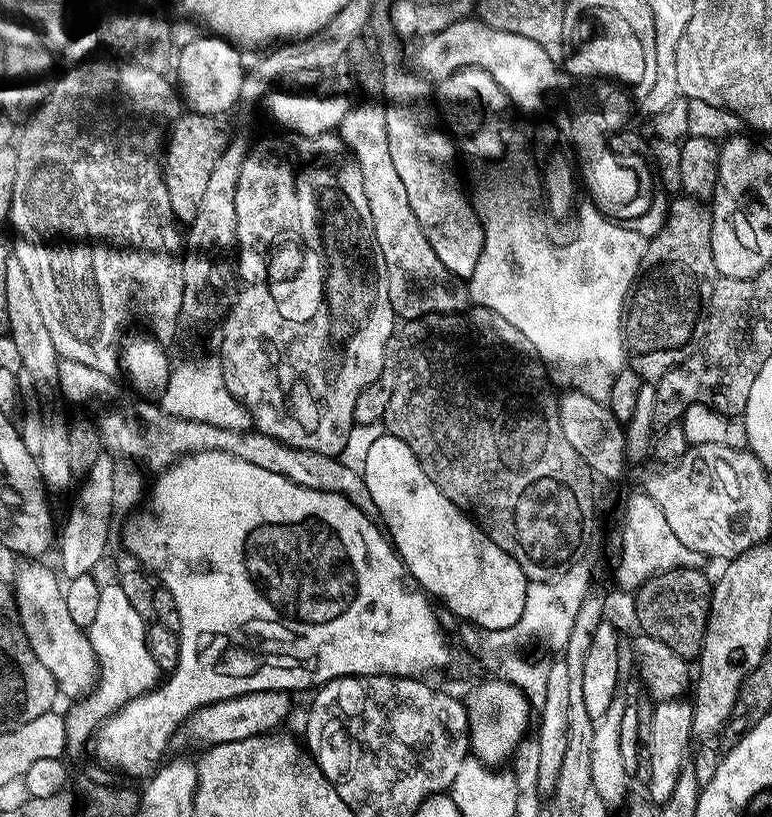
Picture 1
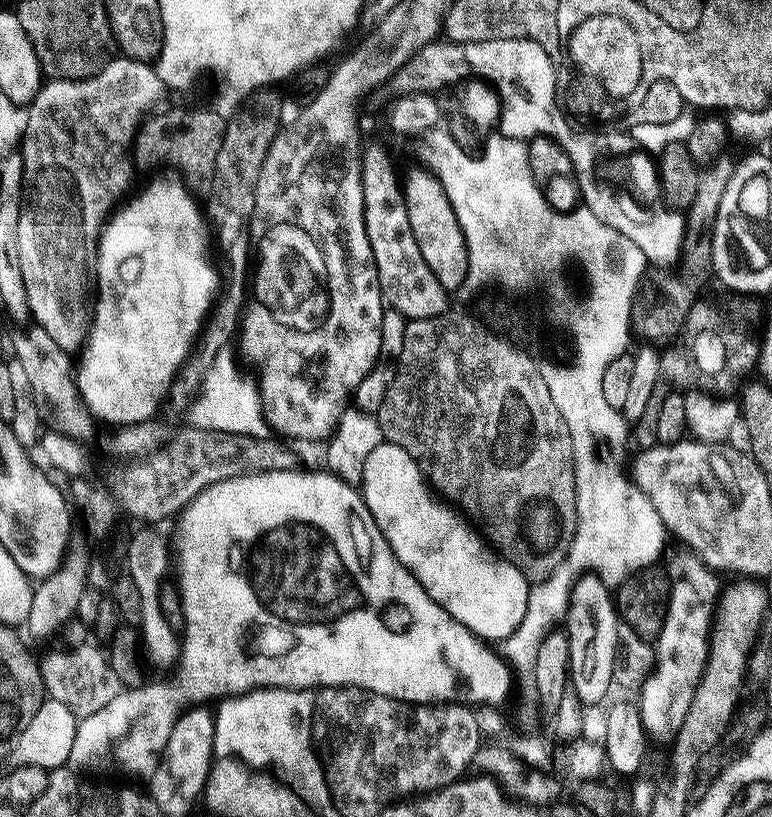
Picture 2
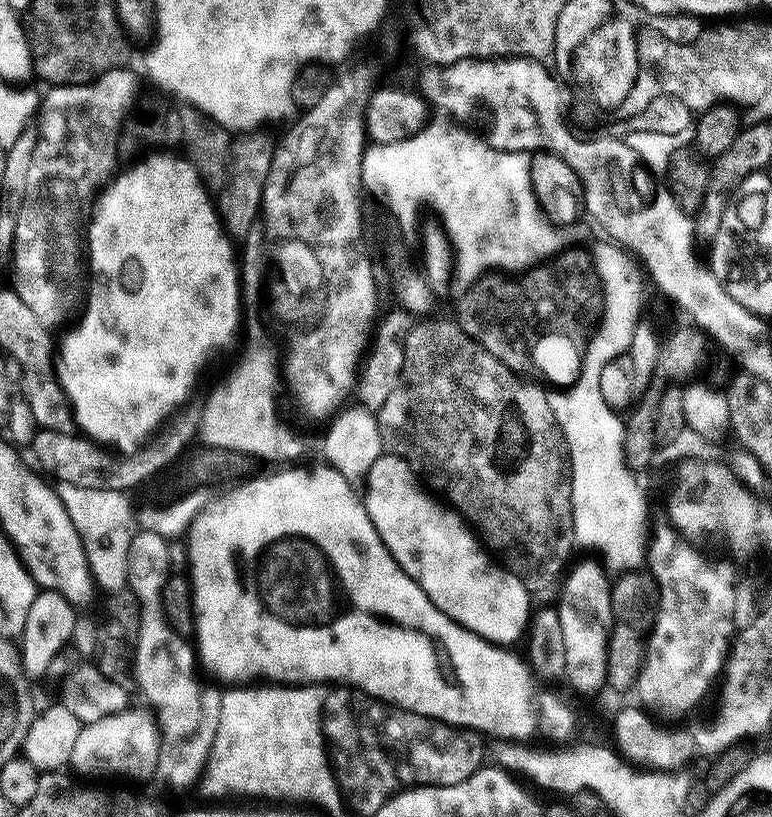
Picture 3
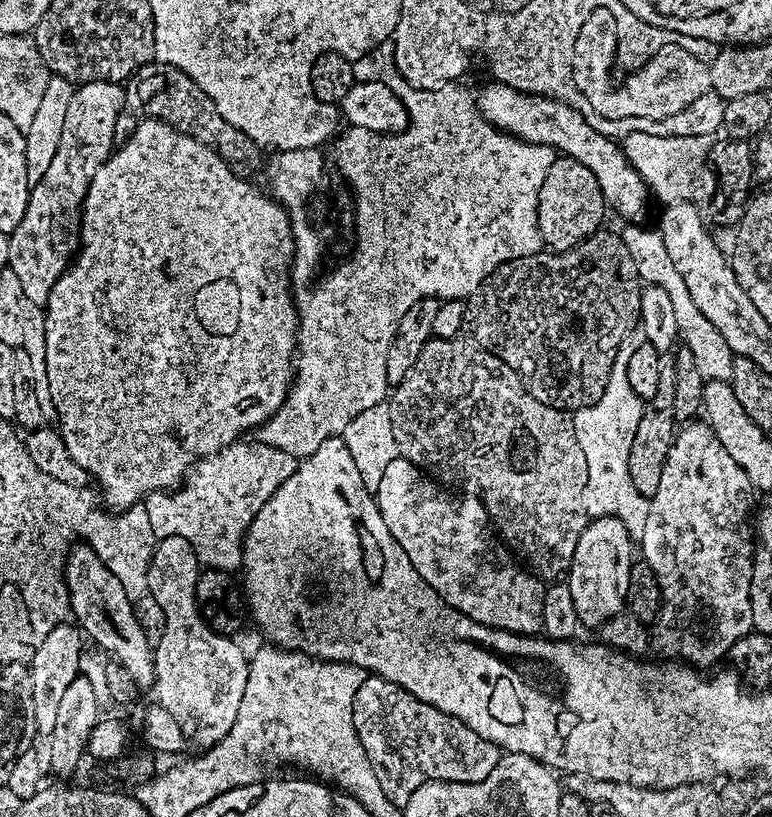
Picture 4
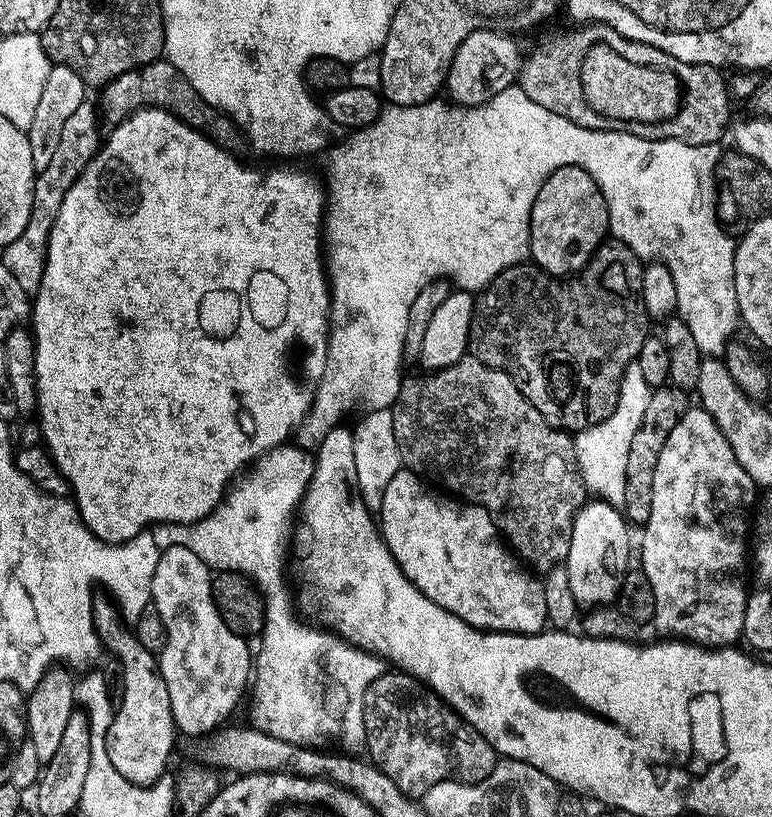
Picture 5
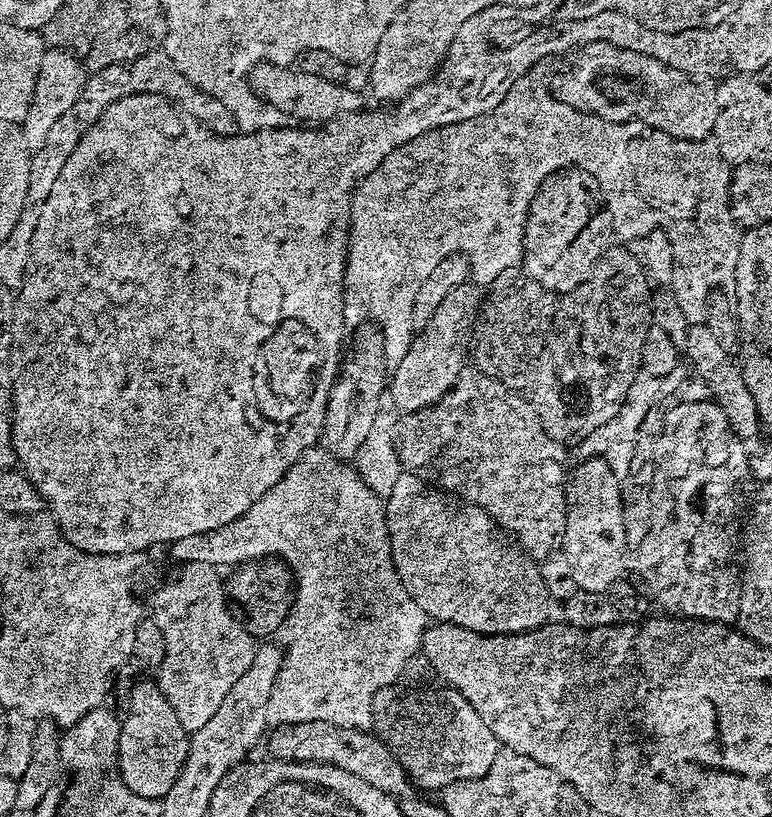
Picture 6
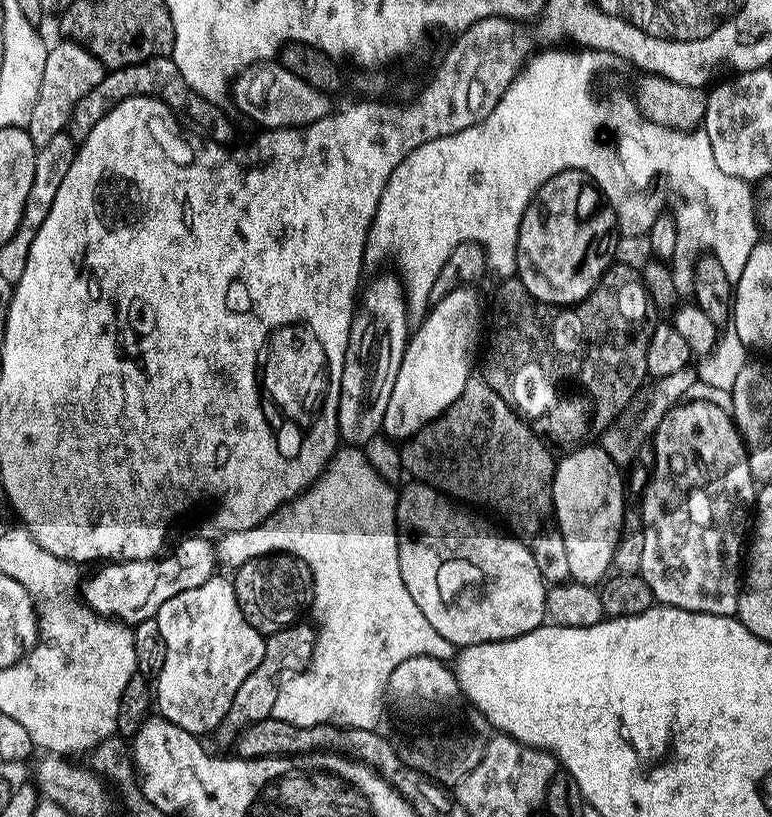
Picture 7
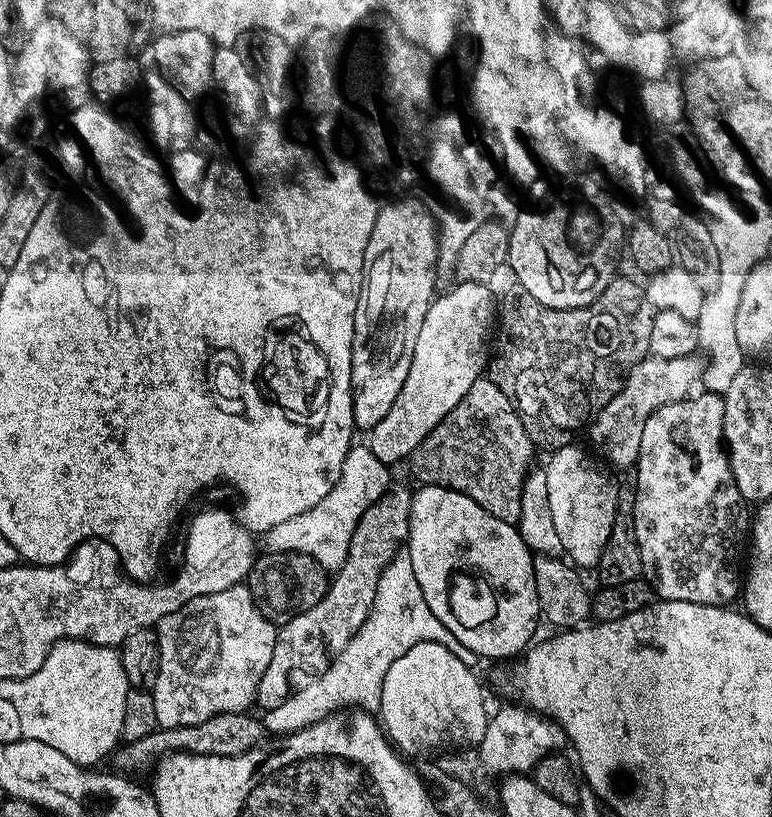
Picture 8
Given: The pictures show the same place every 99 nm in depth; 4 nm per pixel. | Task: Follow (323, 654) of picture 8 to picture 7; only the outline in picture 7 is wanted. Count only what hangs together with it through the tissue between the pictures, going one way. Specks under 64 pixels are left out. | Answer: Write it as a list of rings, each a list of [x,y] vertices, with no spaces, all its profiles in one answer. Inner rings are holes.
[[[304,623],[290,624],[282,630],[271,633],[265,639],[266,652],[263,655],[262,662],[238,686],[238,691],[234,694],[234,699],[226,712],[226,718],[217,728],[217,735],[221,736],[228,744],[233,743],[244,728],[248,728],[254,722],[264,721],[271,717],[280,685],[282,667],[285,668],[285,673],[288,674],[302,672],[308,667],[308,663],[311,662],[316,649],[317,629],[311,623],[308,623],[309,625]]]

